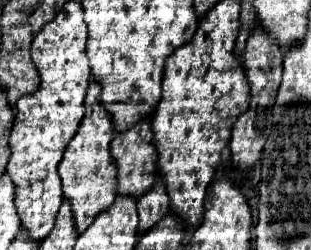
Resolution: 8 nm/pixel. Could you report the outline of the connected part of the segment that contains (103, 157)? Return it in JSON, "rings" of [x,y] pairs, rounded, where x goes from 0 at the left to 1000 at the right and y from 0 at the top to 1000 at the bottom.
{"rings":[[[296,328],[270,408],[277,456],[257,488],[244,544],[232,552],[232,568],[206,608],[206,640],[186,664],[186,696],[199,720],[199,776],[206,792],[225,800],[251,936],[264,936],[315,856],[341,848],[373,792],[373,672],[354,624],[354,560],[367,552],[360,472],[334,456],[334,432],[322,424],[309,376],[322,376],[322,360],[309,360],[309,328]]]}

